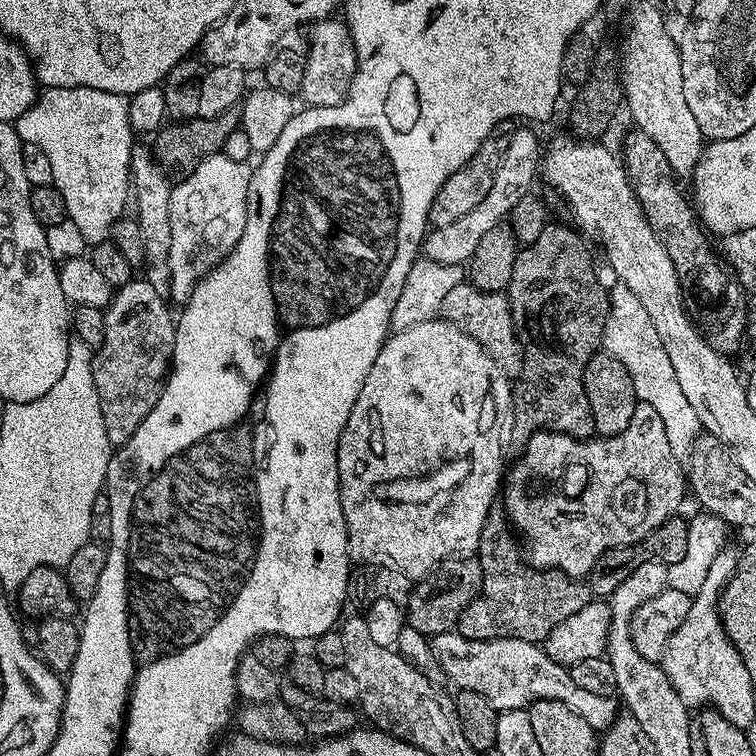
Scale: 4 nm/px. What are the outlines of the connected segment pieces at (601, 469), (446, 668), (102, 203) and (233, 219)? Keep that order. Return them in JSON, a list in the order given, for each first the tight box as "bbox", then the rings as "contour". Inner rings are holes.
[{"bbox":[502,403,686,578],"contour":[[[637,403],[634,418],[630,418],[630,426],[626,426],[626,430],[616,436],[588,438],[581,443],[579,439],[563,432],[541,430],[527,437],[525,444],[528,445],[525,446],[516,469],[507,473],[506,483],[502,488],[502,508],[514,524],[516,519],[517,529],[525,528],[532,535],[528,552],[526,548],[526,560],[533,569],[555,570],[573,578],[587,577],[594,562],[598,562],[598,558],[606,550],[646,539],[654,529],[681,511],[680,503],[684,500],[684,492],[686,496],[686,468],[681,457],[676,456],[670,448],[666,426],[654,406]],[[572,456],[581,456],[584,468],[588,471],[588,481],[580,496],[573,500],[568,500],[564,492],[552,492],[548,496],[548,480],[544,477],[544,471],[562,471],[571,462]]]},{"bbox":[430,630,617,734],"contour":[[[445,630],[431,637],[430,644],[441,670],[457,684],[455,687],[482,694],[482,698],[495,706],[497,713],[515,708],[527,709],[535,700],[553,700],[582,714],[582,718],[590,722],[597,734],[607,732],[617,718],[617,701],[613,697],[582,690],[582,686],[574,683],[571,671],[565,665],[554,662],[554,658],[544,653],[540,644],[531,644],[518,638],[471,640],[462,638],[462,634],[455,630]]]},{"bbox":[14,88,134,246],"contour":[[[44,88],[37,95],[36,101],[30,106],[30,110],[26,110],[26,114],[22,114],[14,121],[14,127],[24,144],[33,144],[42,150],[46,150],[46,158],[50,158],[52,184],[60,191],[62,198],[66,198],[68,219],[74,222],[74,226],[78,226],[78,234],[82,234],[85,245],[93,246],[107,241],[112,235],[114,222],[121,219],[123,212],[120,211],[123,210],[124,203],[127,200],[129,203],[130,200],[130,158],[134,147],[134,133],[128,118],[128,97],[110,94],[106,90],[90,90],[89,88]]]},{"bbox":[170,154,252,306],"contour":[[[217,154],[206,158],[206,162],[202,162],[193,170],[189,176],[183,177],[173,187],[170,194],[170,296],[173,301],[177,300],[177,305],[183,306],[187,304],[190,294],[198,286],[198,282],[203,276],[207,276],[212,269],[220,265],[220,261],[230,255],[238,246],[238,242],[242,238],[242,230],[246,230],[246,218],[248,217],[248,191],[250,190],[250,182],[252,181],[252,168],[244,165],[242,161],[235,160],[232,156],[224,156],[225,154]]]}]

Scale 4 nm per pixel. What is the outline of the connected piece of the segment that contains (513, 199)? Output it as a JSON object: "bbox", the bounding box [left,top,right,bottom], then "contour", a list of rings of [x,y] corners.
{"bbox":[422,127,542,265],"contour":[[[513,127],[512,134],[508,137],[502,166],[498,166],[498,174],[494,174],[494,186],[490,186],[486,198],[482,198],[482,202],[478,202],[478,206],[474,206],[470,214],[450,222],[450,226],[432,228],[425,235],[422,252],[427,259],[436,260],[439,264],[467,265],[481,238],[488,231],[494,230],[494,226],[505,223],[511,217],[514,206],[518,206],[518,202],[522,202],[522,198],[533,191],[532,183],[536,176],[538,180],[538,169],[542,164],[542,140],[540,144],[539,138],[528,129],[531,127],[520,127],[524,128]]]}

